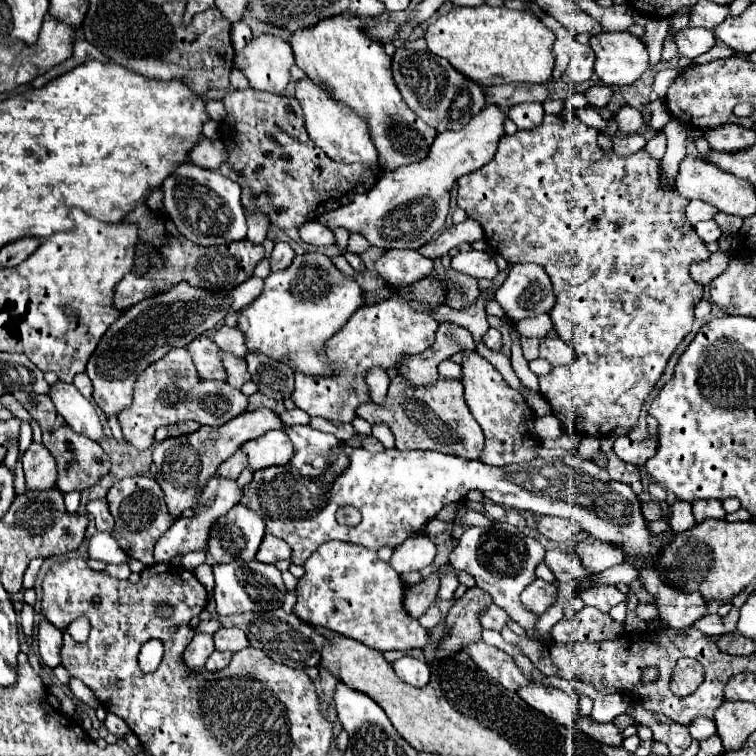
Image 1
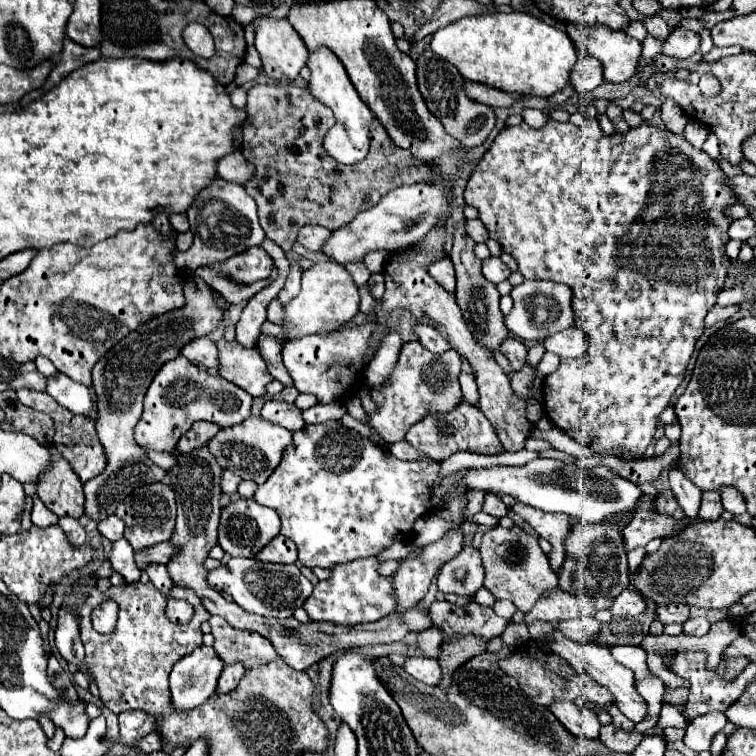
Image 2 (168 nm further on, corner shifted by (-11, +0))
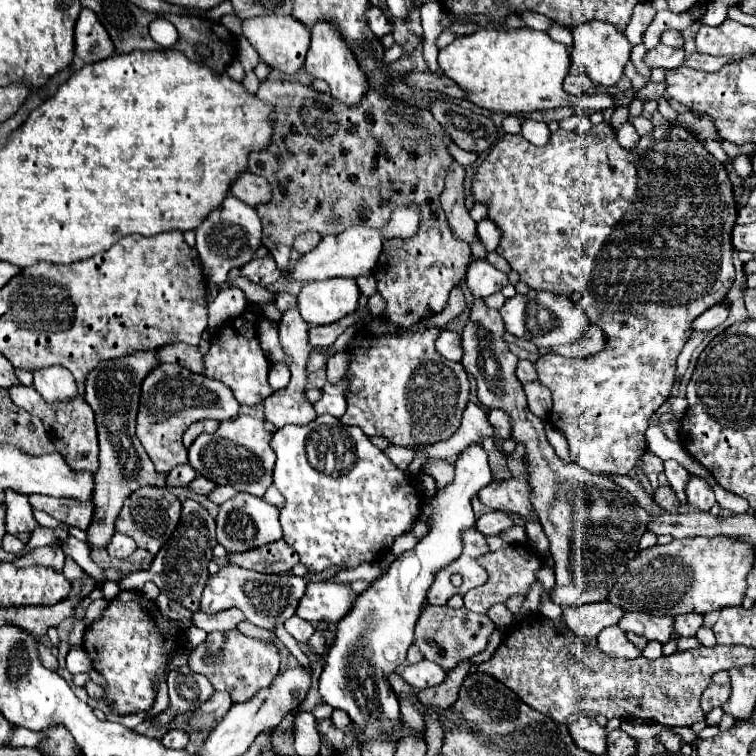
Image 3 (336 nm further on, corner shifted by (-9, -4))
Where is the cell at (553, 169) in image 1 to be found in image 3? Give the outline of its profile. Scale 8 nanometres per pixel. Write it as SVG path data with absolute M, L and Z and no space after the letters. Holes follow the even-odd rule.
M603 122L593 126L589 132L579 134L579 132L569 132L569 130L557 130L551 134L551 140L547 146L531 146L521 134L503 134L499 142L491 148L487 158L481 162L477 168L477 174L473 178L473 198L475 202L485 202L489 206L489 218L499 226L501 230L501 242L497 246L497 254L503 256L509 266L519 274L519 280L525 282L533 290L547 290L553 294L569 296L573 302L577 302L583 312L587 314L591 324L597 324L605 330L607 344L603 352L591 356L591 358L569 359L560 355L548 353L541 356L535 366L539 374L539 382L547 386L553 394L553 412L549 412L547 422L561 430L569 442L569 452L573 462L581 464L593 474L601 476L613 476L613 474L627 474L639 458L647 452L647 442L645 442L645 430L649 426L649 416L669 398L671 388L675 384L675 362L677 356L683 348L683 344L691 336L691 322L721 302L731 288L735 280L735 268L731 262L733 254L733 244L731 244L731 232L735 226L735 218L739 212L739 206L733 198L733 188L727 176L727 170L721 162L717 162L701 142L683 128L677 126L657 126L653 132L643 136L639 144L633 150L625 150L619 146L615 130Z

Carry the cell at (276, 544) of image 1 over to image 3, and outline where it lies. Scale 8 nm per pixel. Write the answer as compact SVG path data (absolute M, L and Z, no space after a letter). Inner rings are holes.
M285 540L265 544L245 554L229 554L229 564L261 574L285 574L299 562L297 552Z

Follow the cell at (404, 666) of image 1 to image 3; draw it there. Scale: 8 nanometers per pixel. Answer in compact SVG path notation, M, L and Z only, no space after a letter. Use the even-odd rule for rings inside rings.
M421 660L417 664L405 666L401 676L403 676L403 680L407 684L411 684L417 690L437 686L437 684L441 684L445 680L445 672L441 670L441 666L437 666L437 664L429 662L429 660Z

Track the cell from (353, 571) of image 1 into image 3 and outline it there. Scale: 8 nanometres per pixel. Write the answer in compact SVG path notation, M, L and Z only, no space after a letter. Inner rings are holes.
M309 582L295 614L315 626L321 620L339 622L351 610L355 596L347 584Z

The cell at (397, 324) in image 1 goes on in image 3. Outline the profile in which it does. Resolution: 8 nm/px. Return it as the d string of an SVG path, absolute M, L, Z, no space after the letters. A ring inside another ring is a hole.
M451 330L441 332L441 336L437 338L437 350L443 358L453 360L453 362L461 362L461 358L463 358L461 338L457 332L451 332Z

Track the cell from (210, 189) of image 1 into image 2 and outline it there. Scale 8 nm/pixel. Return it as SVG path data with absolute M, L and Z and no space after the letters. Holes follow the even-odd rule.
M215 178L197 194L193 204L187 208L187 218L195 240L187 252L175 252L173 262L177 270L195 272L199 266L223 262L229 256L245 252L251 246L259 246L265 240L265 232L257 220L255 200L245 192L241 184L227 182L223 178Z

